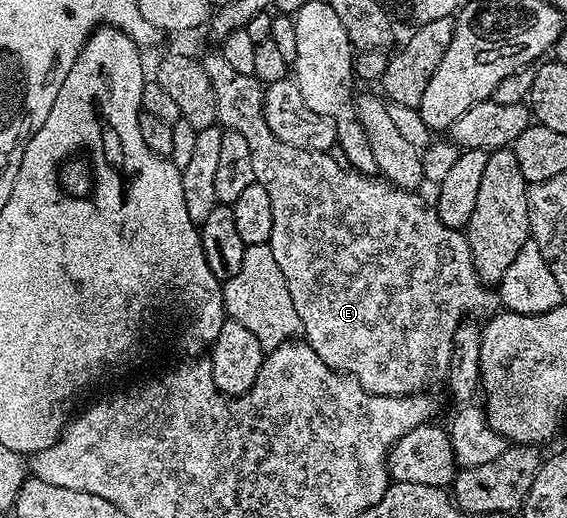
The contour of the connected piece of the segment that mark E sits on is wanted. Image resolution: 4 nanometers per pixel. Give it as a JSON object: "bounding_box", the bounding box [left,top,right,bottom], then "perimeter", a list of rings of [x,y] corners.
{"bounding_box":[202,51,493,397],"perimeter":[[[215,51],[211,53],[208,57],[204,56],[202,58],[203,66],[205,71],[209,75],[209,83],[213,83],[213,95],[217,95],[217,115],[219,116],[218,124],[222,126],[223,129],[232,129],[233,131],[241,131],[241,135],[245,135],[246,141],[249,143],[249,152],[253,155],[253,175],[255,176],[255,184],[265,187],[265,192],[269,194],[269,203],[273,207],[273,231],[271,232],[270,246],[273,251],[273,259],[277,259],[277,267],[281,267],[281,275],[285,275],[285,287],[289,287],[289,299],[293,299],[293,311],[297,311],[299,316],[299,323],[302,332],[307,332],[305,334],[305,340],[308,345],[311,345],[317,355],[321,355],[321,359],[327,365],[331,366],[333,369],[340,370],[361,383],[363,389],[367,389],[371,393],[380,393],[381,395],[389,395],[390,397],[401,397],[405,393],[418,393],[424,388],[423,385],[427,381],[427,376],[430,375],[434,369],[442,370],[444,366],[448,364],[451,353],[451,340],[453,339],[453,333],[461,329],[461,323],[459,320],[462,319],[466,313],[483,313],[491,305],[491,297],[493,301],[493,293],[491,293],[486,284],[480,281],[477,271],[475,270],[475,264],[471,258],[471,252],[469,251],[469,243],[467,242],[466,232],[457,229],[447,229],[443,224],[439,222],[439,216],[436,215],[434,208],[430,204],[427,205],[418,196],[420,195],[415,191],[408,191],[406,189],[396,189],[390,187],[388,184],[375,181],[372,176],[365,173],[356,173],[354,169],[350,167],[337,167],[337,163],[333,163],[330,152],[315,152],[309,149],[298,149],[295,146],[290,146],[289,143],[282,142],[281,139],[277,139],[273,131],[270,130],[268,123],[266,122],[265,115],[263,114],[263,95],[264,88],[260,85],[260,82],[255,79],[252,75],[241,75],[241,71],[236,71],[234,67],[229,67],[229,62],[223,58],[222,52]]]}

